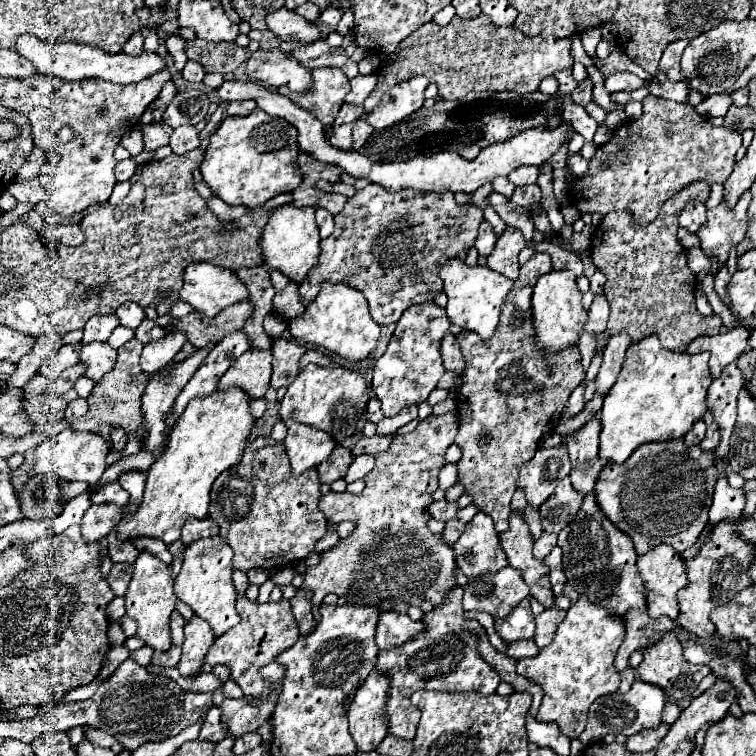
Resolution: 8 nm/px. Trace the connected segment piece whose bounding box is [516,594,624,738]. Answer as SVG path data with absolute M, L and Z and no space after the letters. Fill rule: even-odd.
M584 594L570 604L566 618L556 630L554 642L540 650L534 658L518 660L516 672L540 684L542 703L536 715L540 722L556 722L568 738L578 738L586 726L590 704L604 694L612 694L620 686L620 672L614 666L614 656L624 640L624 618L608 614L602 606L588 602Z

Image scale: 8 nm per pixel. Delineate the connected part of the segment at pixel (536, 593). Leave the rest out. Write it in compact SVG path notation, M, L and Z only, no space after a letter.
M542 576L542 578L530 588L530 596L534 596L544 608L554 606L554 598L552 598L552 590L550 590L549 576Z

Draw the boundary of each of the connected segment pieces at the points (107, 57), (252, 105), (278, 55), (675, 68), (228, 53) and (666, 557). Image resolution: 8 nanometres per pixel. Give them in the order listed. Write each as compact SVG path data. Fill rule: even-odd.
M24 34L18 38L16 52L20 56L28 58L38 68L38 72L48 74L48 76L60 76L62 80L104 78L108 82L134 84L134 82L140 82L140 80L154 76L154 74L168 68L166 60L160 54L152 54L152 52L142 52L140 56L128 56L124 52L108 54L108 52L102 52L100 48L84 46L84 44L50 44L50 42L44 42L32 34Z
M242 100L242 102L230 102L226 106L226 114L228 116L246 116L248 112L256 110L256 102L250 102L250 100Z
M272 48L272 50L256 50L246 64L246 74L254 82L262 82L264 86L288 86L292 92L308 90L312 86L312 72L306 66L300 66L292 54Z
M676 40L672 44L668 44L668 48L664 50L662 58L660 58L660 70L670 78L670 80L682 80L684 84L688 84L688 80L682 74L680 68L680 58L684 48L688 46L688 40Z
M200 38L188 42L186 56L198 60L206 72L234 72L244 60L246 50L234 42L204 42Z
M654 546L650 552L638 556L638 572L644 580L650 618L668 616L676 620L676 592L688 584L680 554L672 546Z

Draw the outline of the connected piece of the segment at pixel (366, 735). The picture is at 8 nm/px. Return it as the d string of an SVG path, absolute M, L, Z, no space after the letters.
M372 670L372 674L354 694L354 700L348 708L348 722L358 752L376 750L378 742L388 734L384 722L384 704L388 686L390 680L378 670Z

